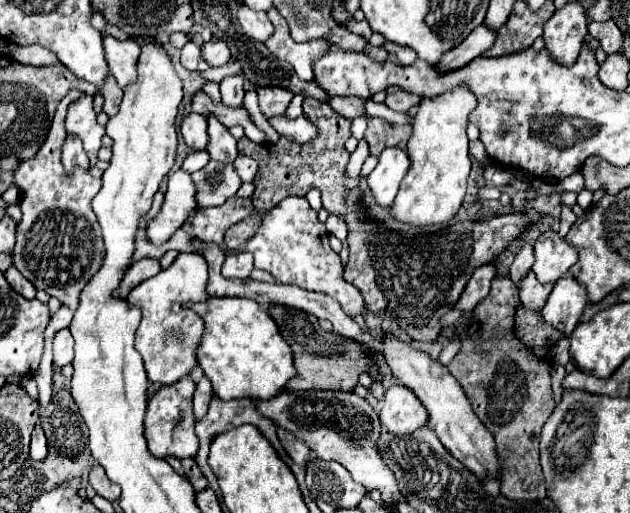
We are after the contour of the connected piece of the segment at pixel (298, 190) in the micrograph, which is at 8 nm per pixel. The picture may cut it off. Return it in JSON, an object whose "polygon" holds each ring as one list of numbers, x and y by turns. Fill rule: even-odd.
{"polygon":[[305,97,303,101,303,113,307,117,311,117,311,121,319,127,319,135,315,141,299,145,299,143,291,143,287,139,279,139,279,143,269,145,269,149,265,145,257,145,253,141,249,141,247,137,239,139,239,153,241,155,249,155,259,163,259,171,257,177,253,179,255,183,255,193,251,197,251,203,255,207,255,217,247,217,241,223,233,225,227,233,225,233,225,247,229,251,245,245,261,227,261,219,263,215,273,209,277,203,281,203,285,197,291,195,307,195,309,189,319,189,321,191,321,199,323,199,323,207,331,213,331,215,339,215,345,219,345,223,349,225,349,237,347,237,347,245,349,245,349,261,345,265,345,281,349,281,351,285,355,285,357,289,361,289,367,309,371,313,395,319,397,325,411,335,411,339,415,341,435,341,439,339,441,327,439,327,439,317,445,315,453,303,459,299,465,283,469,281,469,277,473,275,473,271,489,261,493,261,493,257,497,257,503,249,505,243,513,241,515,237,519,237,519,233,529,225,535,223,539,219,539,213,529,209,527,213,507,213,489,221,461,221,455,225,449,225,441,231,437,231,437,239,427,239,427,237,415,237,413,241,403,239,399,233,391,231,385,227,385,223,375,221,365,205,361,205,361,197,363,191,359,187,355,189,347,189,347,163,349,163,349,151,345,149,345,141,351,137,349,133,349,125,351,121,345,117,339,117,333,113,333,109,325,103,325,101,317,101,311,97]]}

